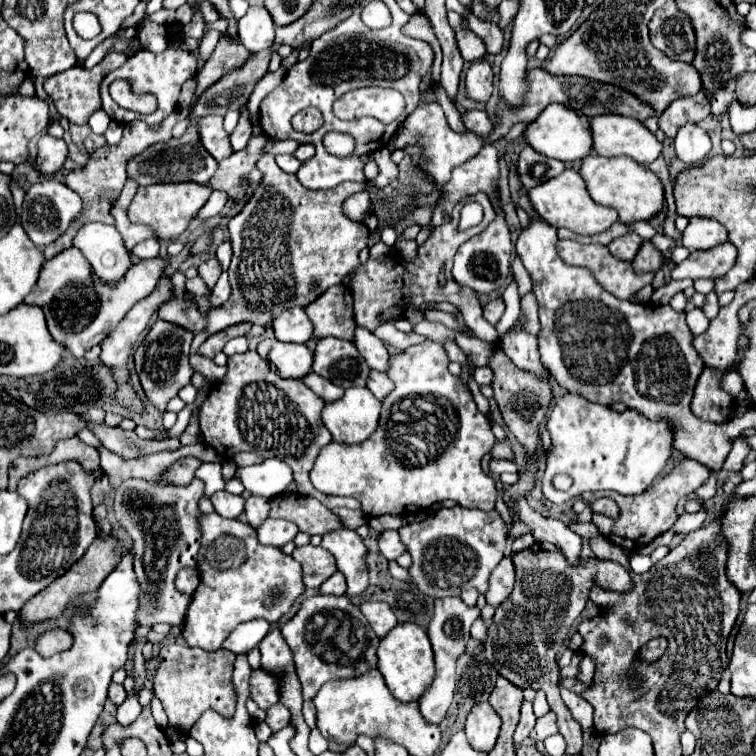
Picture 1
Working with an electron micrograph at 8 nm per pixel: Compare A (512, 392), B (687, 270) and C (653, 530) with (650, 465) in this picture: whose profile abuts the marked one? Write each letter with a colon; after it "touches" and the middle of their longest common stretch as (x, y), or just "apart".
A: touches (547, 413)
B: apart
C: touches (639, 493)

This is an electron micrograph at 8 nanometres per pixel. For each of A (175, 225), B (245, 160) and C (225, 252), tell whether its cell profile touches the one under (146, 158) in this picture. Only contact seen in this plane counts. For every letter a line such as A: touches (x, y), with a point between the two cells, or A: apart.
A: touches (175, 182)
B: touches (214, 172)
C: apart

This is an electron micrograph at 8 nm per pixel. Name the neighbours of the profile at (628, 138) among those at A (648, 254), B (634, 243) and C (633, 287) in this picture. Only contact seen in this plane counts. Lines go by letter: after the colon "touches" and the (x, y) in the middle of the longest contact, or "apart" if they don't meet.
A: apart
B: apart
C: apart

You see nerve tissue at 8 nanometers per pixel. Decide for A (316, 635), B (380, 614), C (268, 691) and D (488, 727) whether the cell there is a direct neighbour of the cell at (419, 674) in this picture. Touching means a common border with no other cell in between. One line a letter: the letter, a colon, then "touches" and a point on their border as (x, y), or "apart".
A: touches (376, 654)
B: touches (390, 630)
C: apart
D: apart

